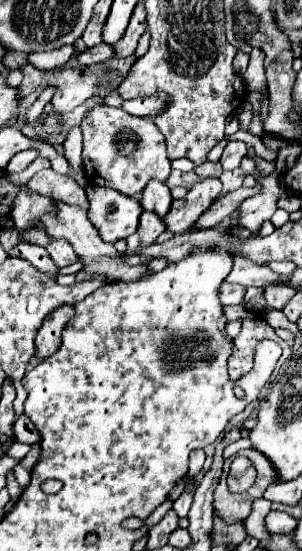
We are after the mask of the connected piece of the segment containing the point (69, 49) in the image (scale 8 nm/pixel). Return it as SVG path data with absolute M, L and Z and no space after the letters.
M63 46L59 50L51 50L51 52L31 54L29 62L39 70L57 70L71 60L71 54L73 54L73 46Z

